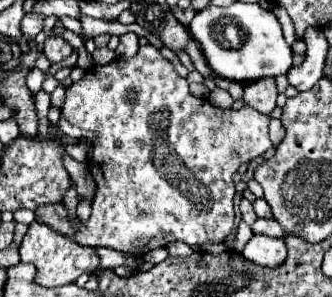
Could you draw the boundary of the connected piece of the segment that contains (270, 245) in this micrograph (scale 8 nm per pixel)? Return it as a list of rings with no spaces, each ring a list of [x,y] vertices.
[[[252,235],[252,239],[246,243],[242,257],[260,265],[260,267],[280,267],[286,261],[286,245],[284,239],[274,237],[262,237]]]

